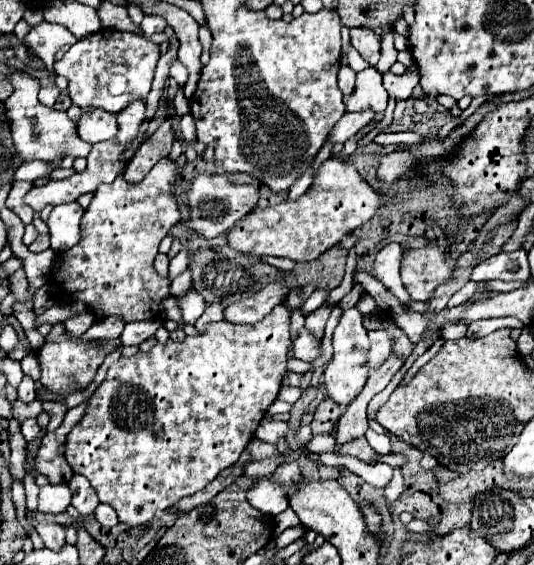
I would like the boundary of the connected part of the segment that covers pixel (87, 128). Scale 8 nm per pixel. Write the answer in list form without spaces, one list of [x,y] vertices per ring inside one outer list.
[[[100,109],[92,111],[82,111],[78,119],[78,135],[86,143],[100,143],[116,137],[118,125],[116,125],[116,115]]]

